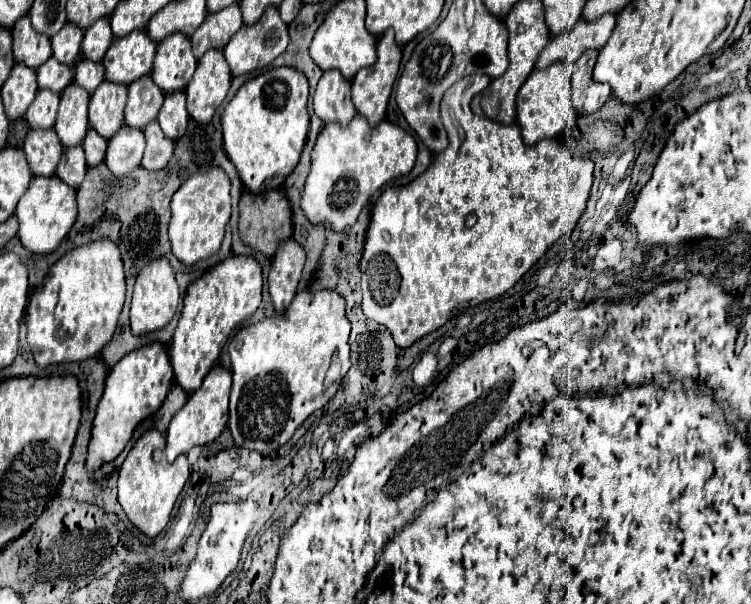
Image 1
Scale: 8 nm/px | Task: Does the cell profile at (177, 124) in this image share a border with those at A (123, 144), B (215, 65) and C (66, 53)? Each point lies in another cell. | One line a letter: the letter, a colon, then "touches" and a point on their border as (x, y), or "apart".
A: apart
B: touches (186, 105)
C: apart

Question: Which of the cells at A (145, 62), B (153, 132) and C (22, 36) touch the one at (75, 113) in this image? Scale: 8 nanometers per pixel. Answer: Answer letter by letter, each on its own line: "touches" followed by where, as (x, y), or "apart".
A: apart
B: apart
C: apart

